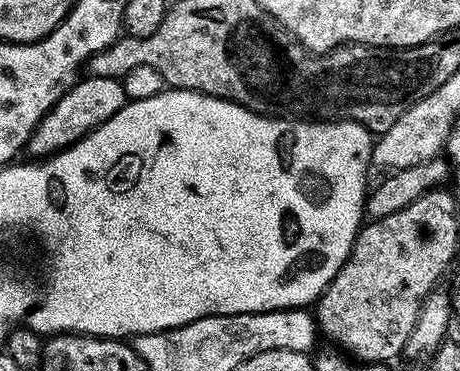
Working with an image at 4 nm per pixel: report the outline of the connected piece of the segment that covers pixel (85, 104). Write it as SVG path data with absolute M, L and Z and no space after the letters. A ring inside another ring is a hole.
M80 78L71 90L64 93L61 101L49 109L47 116L40 121L37 129L25 148L31 157L50 157L67 147L74 145L78 139L84 139L95 127L101 126L109 117L113 117L129 102L122 82L117 79Z

